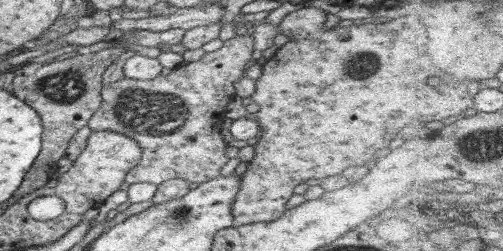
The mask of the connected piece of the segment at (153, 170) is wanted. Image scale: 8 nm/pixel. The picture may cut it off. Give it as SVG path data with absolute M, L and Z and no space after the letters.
M235 35L222 41L221 47L205 52L201 59L194 62L181 63L165 76L151 80L129 79L123 77L119 81L102 88L99 107L89 118L87 127L91 132L114 131L116 134L133 138L139 144L141 155L124 177L127 185L149 182L158 186L169 179L183 179L193 183L203 183L213 179L228 161L225 156L227 146L221 138L220 123L225 117L226 105L235 96L233 83L244 76L245 65L251 61L253 40L251 35Z

